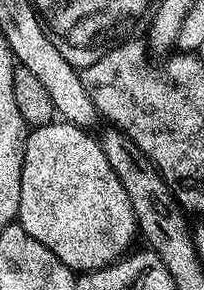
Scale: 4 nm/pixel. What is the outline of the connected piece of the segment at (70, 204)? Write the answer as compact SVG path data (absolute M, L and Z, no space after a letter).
M55 119L48 125L33 126L26 134L24 167L20 175L20 211L18 212L17 224L22 225L24 231L28 231L28 235L32 235L32 239L44 243L44 247L48 247L48 251L52 251L56 255L56 259L60 259L60 263L64 263L75 271L93 271L103 269L106 265L113 265L133 246L130 244L133 243L134 237L136 241L138 233L138 224L134 218L132 203L128 203L128 191L124 191L124 183L120 183L120 179L116 179L116 171L112 171L112 163L108 163L108 155L104 155L101 140L97 136L94 138L94 135L93 132L70 125L61 119Z

